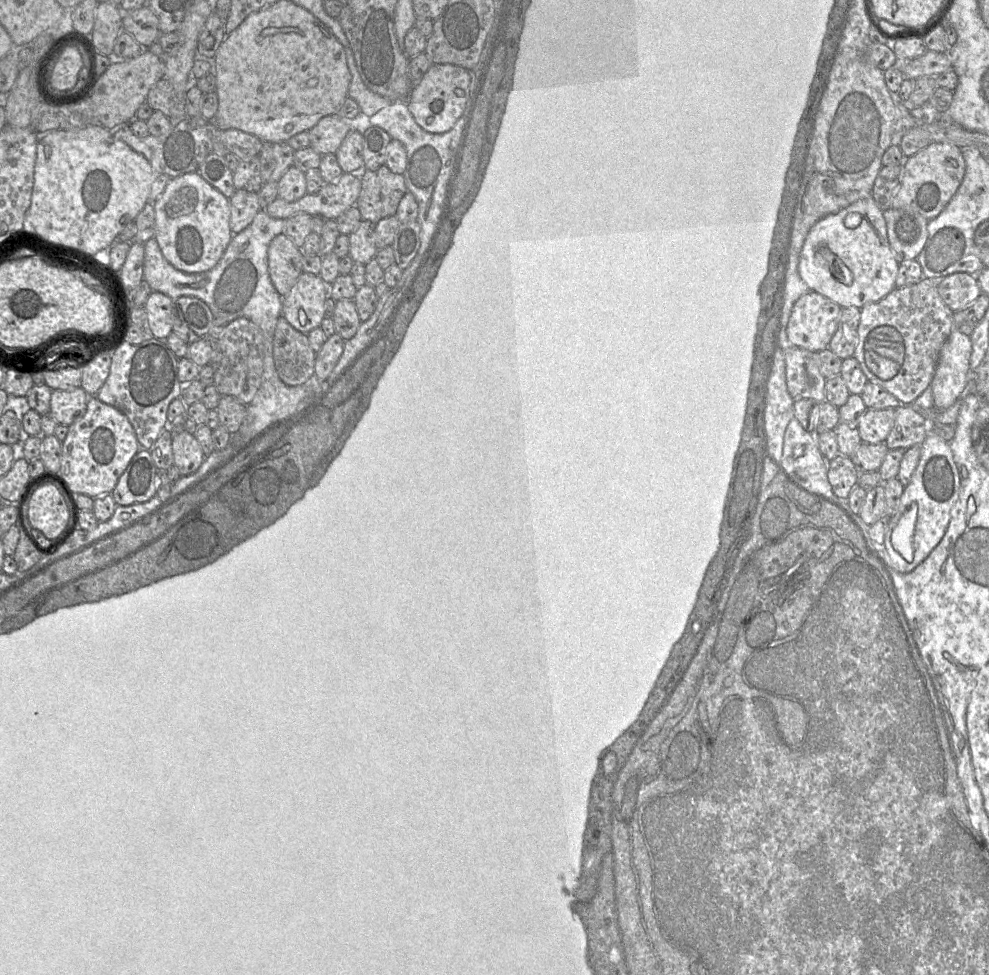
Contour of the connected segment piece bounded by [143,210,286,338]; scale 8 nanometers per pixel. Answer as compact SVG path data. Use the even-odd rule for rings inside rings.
M260 210L252 223L234 234L219 262L210 270L186 273L175 268L163 256L155 238L144 243L143 279L152 292L160 292L173 300L195 297L205 302L216 318L216 327L223 328L238 318L247 318L264 333L273 338L276 323L282 316L283 297L276 291L268 270L268 247L278 235L283 234L286 219L273 218Z

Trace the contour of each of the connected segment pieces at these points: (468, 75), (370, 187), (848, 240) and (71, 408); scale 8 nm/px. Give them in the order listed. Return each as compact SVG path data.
M431 64L427 72L412 84L405 100L416 123L425 131L441 134L449 131L463 115L468 105L474 104L476 75L454 64Z
M383 165L374 171L362 171L359 173L361 179L361 192L355 203L365 221L377 223L381 219L395 215L399 202L408 192L402 174L392 172Z
M869 196L824 217L811 228L800 253L799 275L811 291L824 295L842 308L862 308L881 300L896 288L899 265L888 242L883 211Z
M81 387L74 390L53 390L50 413L58 424L70 426L83 417L88 401L89 394Z

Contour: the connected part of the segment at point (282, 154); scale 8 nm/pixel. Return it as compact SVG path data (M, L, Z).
M264 142L258 155L263 183L278 182L293 166L295 152L287 143Z

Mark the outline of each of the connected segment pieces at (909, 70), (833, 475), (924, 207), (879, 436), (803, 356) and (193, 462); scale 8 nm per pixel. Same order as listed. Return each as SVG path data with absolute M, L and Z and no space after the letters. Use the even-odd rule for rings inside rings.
M926 51L923 55L909 60L899 61L899 69L905 79L916 80L924 76L937 76L947 70L952 70L952 63L948 52Z
M837 454L828 461L828 480L837 497L848 498L852 490L858 486L859 476L849 456Z
M931 142L903 161L899 184L891 198L890 207L912 210L929 221L945 208L957 191L964 173L965 161L959 146L945 142Z
M867 409L857 427L861 441L871 444L885 442L894 426L896 409Z
M791 346L786 356L787 388L794 401L802 398L825 401L827 379L818 367L818 352Z
M174 431L172 450L174 466L178 468L181 477L196 472L205 459L200 444L187 431Z

